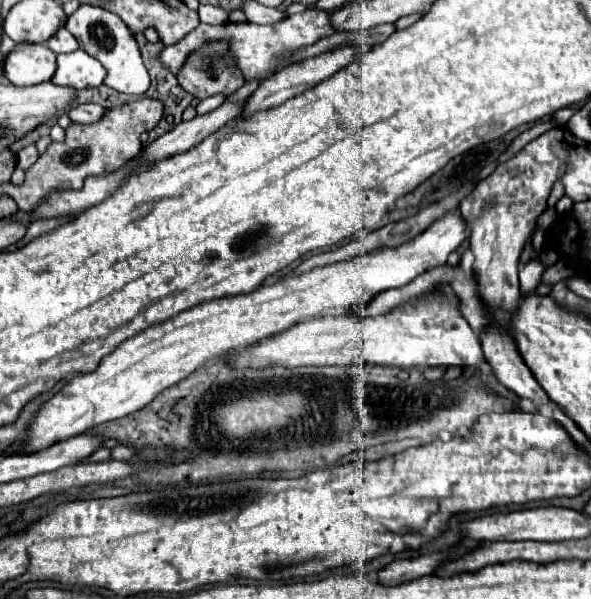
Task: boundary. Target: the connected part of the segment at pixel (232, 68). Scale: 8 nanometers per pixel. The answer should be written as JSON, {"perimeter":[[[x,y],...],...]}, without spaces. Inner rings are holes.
{"perimeter":[[[212,43],[194,51],[176,77],[184,91],[198,99],[206,99],[218,93],[228,97],[244,85],[240,69],[232,59],[228,59],[226,43]]]}

